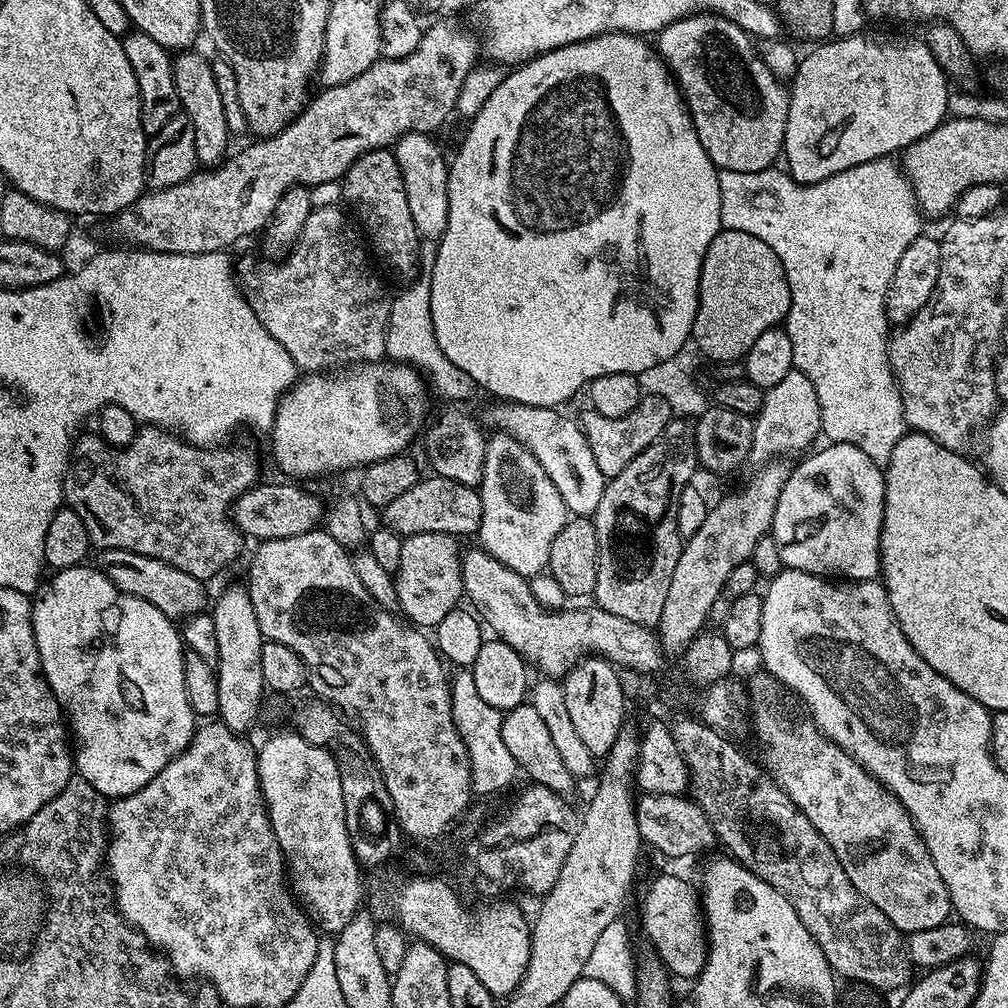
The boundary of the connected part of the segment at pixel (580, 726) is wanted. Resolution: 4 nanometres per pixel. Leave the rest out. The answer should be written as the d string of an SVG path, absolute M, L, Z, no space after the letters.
M584 658L568 671L562 683L566 694L566 710L574 722L574 730L578 730L578 738L582 738L586 750L590 750L592 756L607 756L610 746L614 746L614 738L618 738L620 729L626 724L626 698L618 682L617 665L607 658Z

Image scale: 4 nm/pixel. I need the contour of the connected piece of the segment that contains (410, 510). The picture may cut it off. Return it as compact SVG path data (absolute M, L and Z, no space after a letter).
M429 475L429 480L417 479L404 494L390 502L382 509L383 523L392 532L397 532L402 538L413 536L419 532L437 532L450 534L457 538L465 538L479 533L482 522L482 498L477 489L462 486L462 482L454 482L450 478Z

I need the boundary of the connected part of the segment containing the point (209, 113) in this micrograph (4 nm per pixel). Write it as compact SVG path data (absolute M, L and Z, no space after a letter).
M180 50L175 53L172 61L174 86L180 103L179 111L188 116L194 126L194 150L197 161L204 166L215 166L225 159L229 151L230 133L226 126L226 110L222 107L222 97L218 95L218 85L214 83L212 60L196 51Z

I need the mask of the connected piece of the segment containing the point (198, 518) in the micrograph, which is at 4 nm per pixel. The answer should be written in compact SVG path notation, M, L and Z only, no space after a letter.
M155 426L141 427L133 440L124 447L116 447L108 444L99 434L82 436L72 446L72 454L68 461L68 473L64 476L64 498L67 507L73 508L78 514L78 518L82 518L82 522L86 522L89 541L97 549L117 548L118 550L130 550L134 554L146 554L150 558L158 558L170 566L178 566L178 570L186 570L186 574L190 574L202 582L208 582L211 576L218 575L239 554L242 533L236 529L236 523L231 520L230 513L232 503L246 490L253 488L261 479L260 460L256 457L254 449L224 448L228 446L199 448L198 445L189 444L187 440L177 436L175 431L165 430Z

